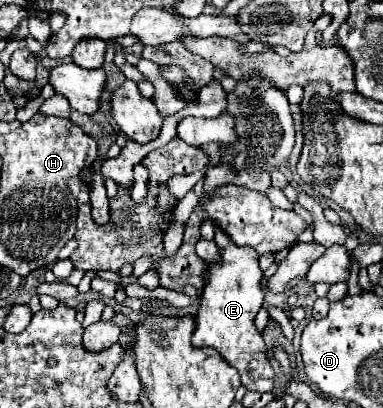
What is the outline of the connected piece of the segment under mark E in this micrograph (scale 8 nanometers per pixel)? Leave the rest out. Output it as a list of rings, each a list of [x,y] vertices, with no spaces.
[[[218,226],[214,242],[220,250],[220,262],[208,262],[208,268],[204,272],[204,290],[200,296],[192,344],[198,348],[216,348],[228,364],[236,366],[242,376],[242,386],[246,386],[246,390],[272,392],[274,368],[270,364],[266,344],[254,326],[254,318],[264,302],[264,274],[258,264],[258,254],[250,246],[234,246],[234,242],[228,242],[228,236]]]

